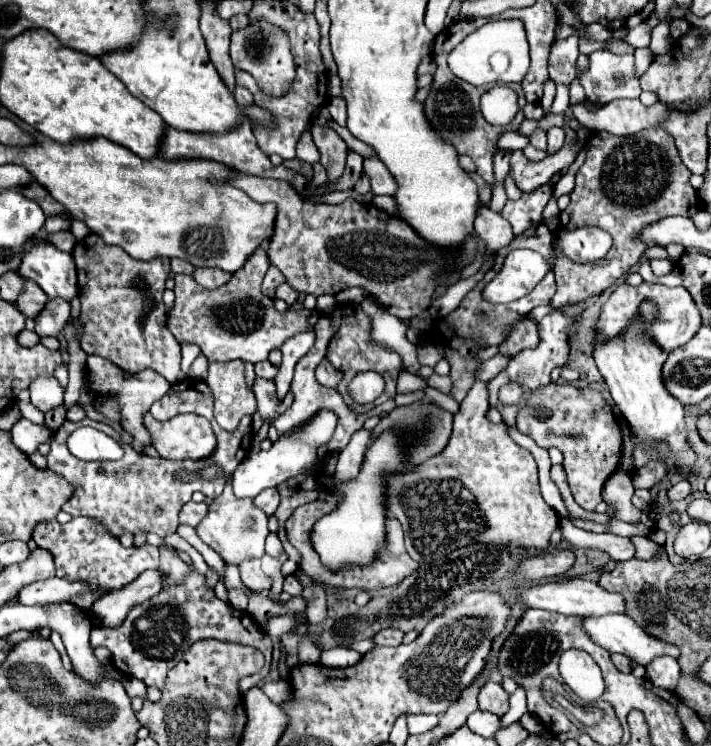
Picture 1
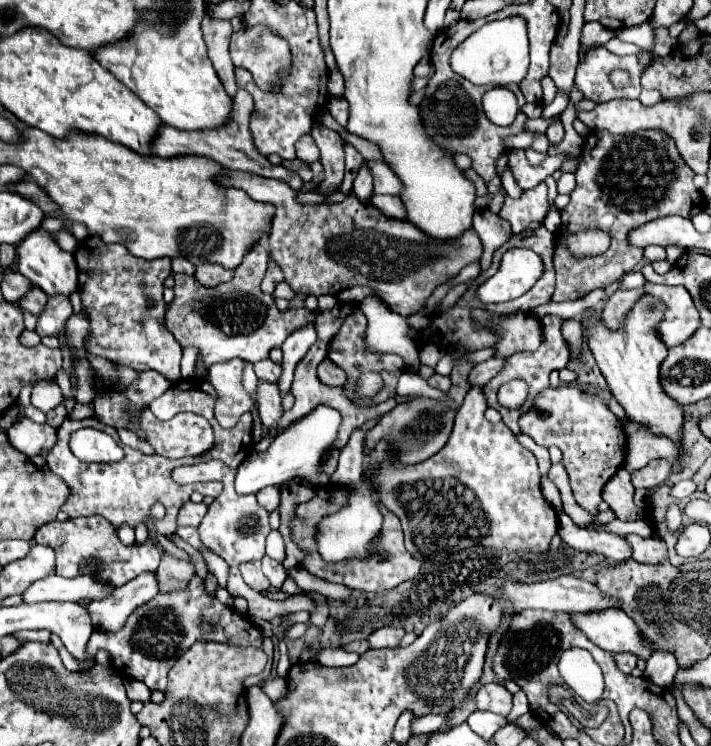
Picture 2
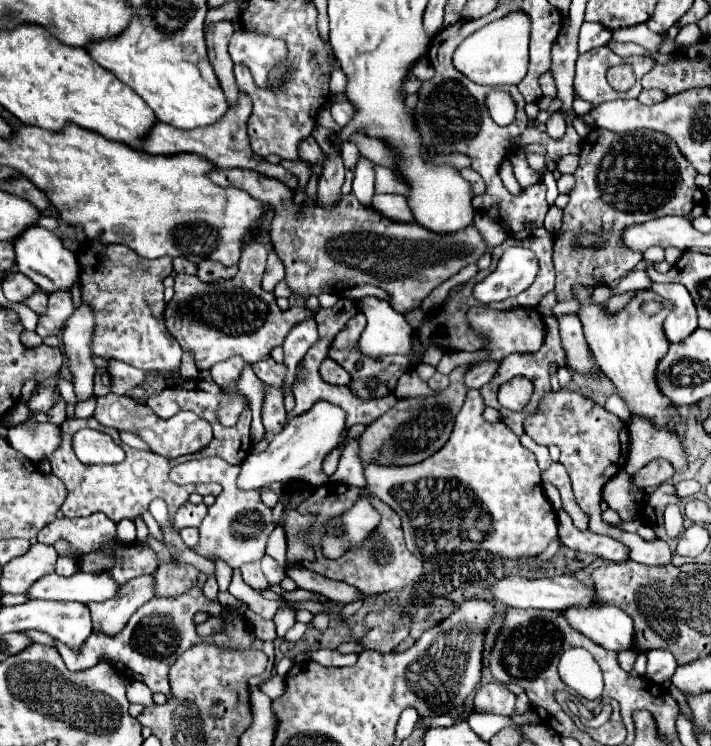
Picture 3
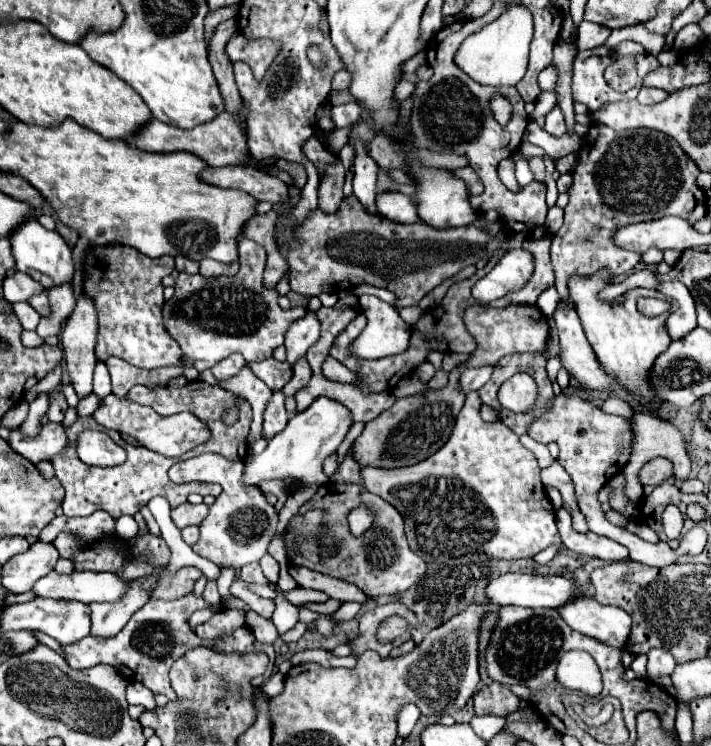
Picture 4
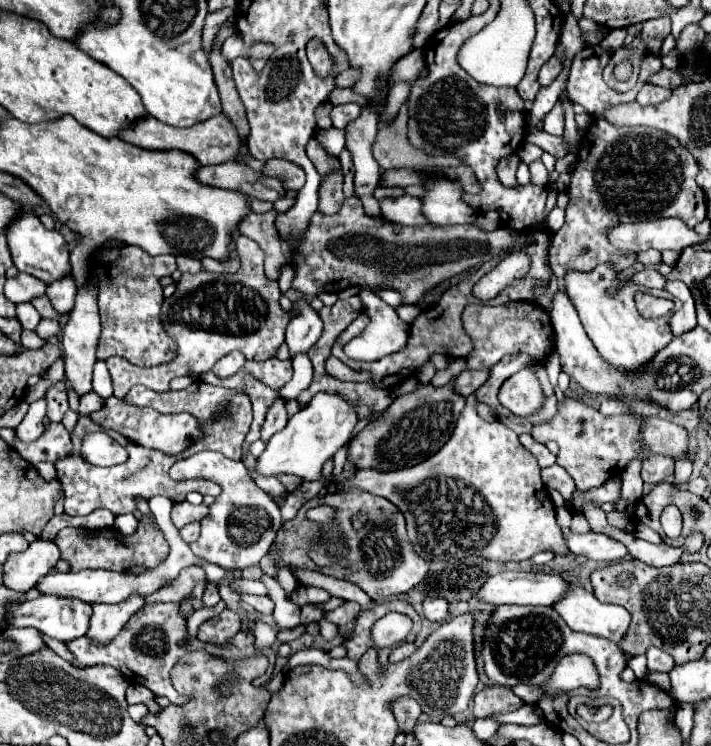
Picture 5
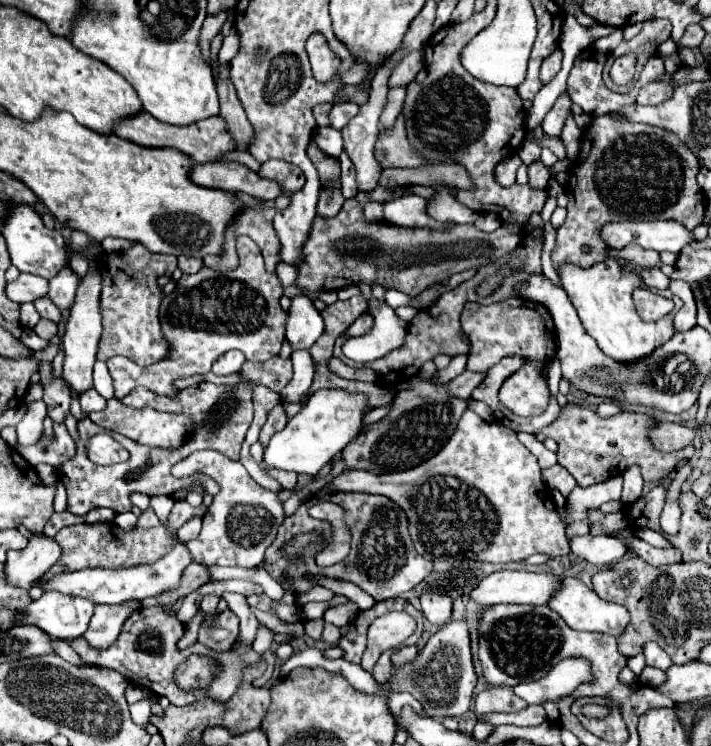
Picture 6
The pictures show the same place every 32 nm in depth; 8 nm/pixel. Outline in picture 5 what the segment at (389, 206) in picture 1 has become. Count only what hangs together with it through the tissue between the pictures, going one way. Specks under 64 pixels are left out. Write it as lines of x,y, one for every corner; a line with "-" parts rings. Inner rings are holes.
400,196
400,198
386,198
380,202
382,216
388,222
414,226
414,224
430,224
428,218
422,214
422,200
416,196

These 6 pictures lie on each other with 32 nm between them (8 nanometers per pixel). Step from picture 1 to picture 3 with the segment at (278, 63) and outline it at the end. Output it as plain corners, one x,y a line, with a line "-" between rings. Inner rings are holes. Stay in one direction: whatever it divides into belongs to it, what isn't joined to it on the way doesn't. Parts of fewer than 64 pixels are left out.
236,30
232,36
232,62
250,68
256,84
266,86
268,72
286,54
286,44
272,36

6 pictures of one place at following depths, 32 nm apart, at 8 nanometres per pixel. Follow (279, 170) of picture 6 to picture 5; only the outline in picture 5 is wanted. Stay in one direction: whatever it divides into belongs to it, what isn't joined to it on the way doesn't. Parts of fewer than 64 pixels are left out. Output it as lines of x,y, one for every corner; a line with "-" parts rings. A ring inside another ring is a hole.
272,158
264,164
262,172
264,172
264,176
280,178
280,182
284,184
286,190
300,190
304,186
304,170
288,160

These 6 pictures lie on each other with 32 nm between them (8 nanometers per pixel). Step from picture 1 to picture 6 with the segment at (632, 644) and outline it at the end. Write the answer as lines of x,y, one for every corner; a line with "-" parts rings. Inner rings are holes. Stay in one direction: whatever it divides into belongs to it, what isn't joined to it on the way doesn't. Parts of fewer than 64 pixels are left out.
564,576
560,578
560,586
552,594
552,600
548,600
548,606
560,614
562,620
566,620
568,626
574,630
588,630
588,632
606,632
612,636
620,636
622,630
626,628
630,616
628,610
624,610
620,604
612,604
608,600
600,600
592,588
588,588
580,578

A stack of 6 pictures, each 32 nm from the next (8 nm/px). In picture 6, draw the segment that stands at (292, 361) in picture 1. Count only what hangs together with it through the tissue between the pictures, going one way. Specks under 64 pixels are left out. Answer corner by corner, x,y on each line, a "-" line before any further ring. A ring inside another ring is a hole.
298,294
292,298
292,306
288,310
288,326
286,340
294,350
310,348
318,336
324,332
324,320
316,310
312,298
308,294

